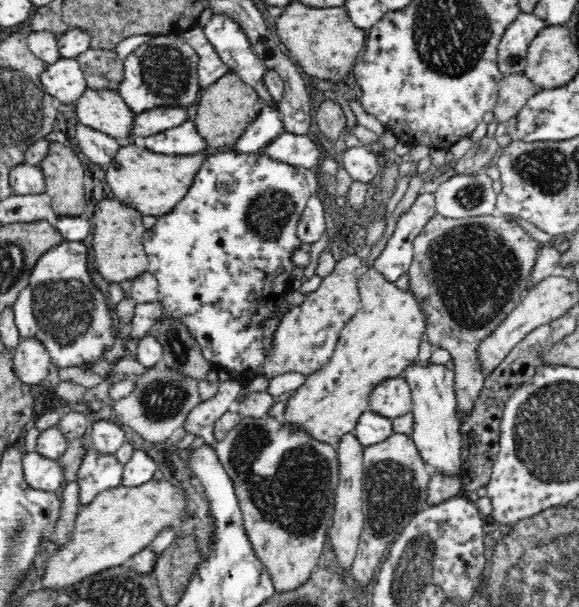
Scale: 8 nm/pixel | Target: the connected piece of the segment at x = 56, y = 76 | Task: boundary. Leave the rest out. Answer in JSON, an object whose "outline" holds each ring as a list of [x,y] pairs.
{"outline":[[[60,57],[48,64],[39,80],[49,96],[66,105],[74,105],[88,87],[76,58]]]}

